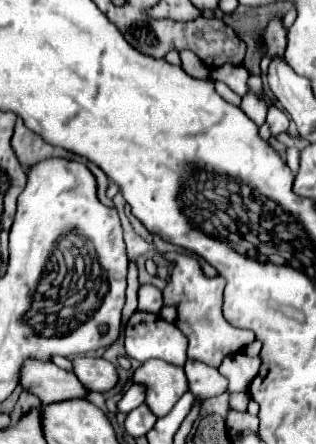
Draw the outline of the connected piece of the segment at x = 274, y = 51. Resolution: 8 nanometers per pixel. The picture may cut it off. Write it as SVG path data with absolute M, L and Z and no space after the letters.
M278 19L270 21L262 33L262 39L266 43L266 55L268 57L282 55L286 49L286 29L282 27L282 21L278 21Z

